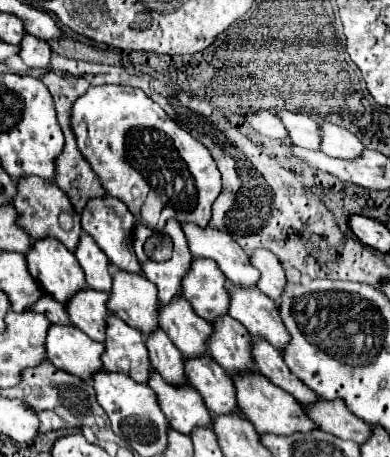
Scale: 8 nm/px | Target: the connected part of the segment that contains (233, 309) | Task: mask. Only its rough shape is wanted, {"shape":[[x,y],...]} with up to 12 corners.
{"shape":[[230,284],[230,312],[278,352],[290,342],[280,310],[258,288]]}

